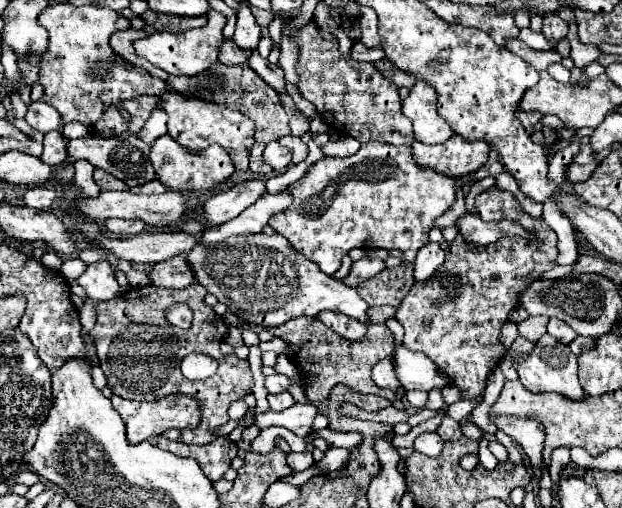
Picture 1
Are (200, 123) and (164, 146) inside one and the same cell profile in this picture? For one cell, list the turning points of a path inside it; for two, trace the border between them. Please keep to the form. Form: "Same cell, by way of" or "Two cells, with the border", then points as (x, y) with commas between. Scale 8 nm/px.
Two cells, with the border (168, 133), (178, 144), (192, 152), (204, 151), (211, 145), (222, 146), (230, 155), (235, 169)

